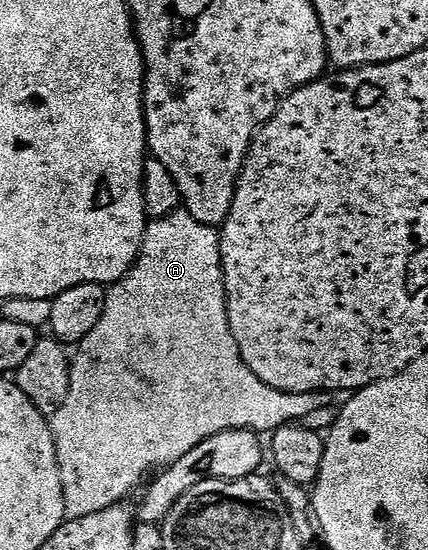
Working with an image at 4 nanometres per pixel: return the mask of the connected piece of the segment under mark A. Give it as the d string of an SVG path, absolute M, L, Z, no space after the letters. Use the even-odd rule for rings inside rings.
M184 209L150 222L145 230L145 243L141 246L141 255L125 274L124 279L108 288L103 321L99 321L99 325L95 325L95 329L91 329L91 333L87 333L87 337L81 340L79 350L81 352L72 360L71 389L67 401L51 419L53 433L57 437L57 459L61 462L61 480L65 486L65 509L66 512L77 515L102 511L122 502L132 493L133 487L140 485L144 475L152 476L162 465L179 461L185 453L190 453L191 449L195 449L201 442L215 437L216 434L223 433L225 430L272 433L294 421L309 421L316 411L321 411L328 405L330 399L324 391L284 395L279 389L271 389L271 385L263 382L245 364L229 324L229 303L225 299L225 270L221 264L221 236L218 228L208 227Z

